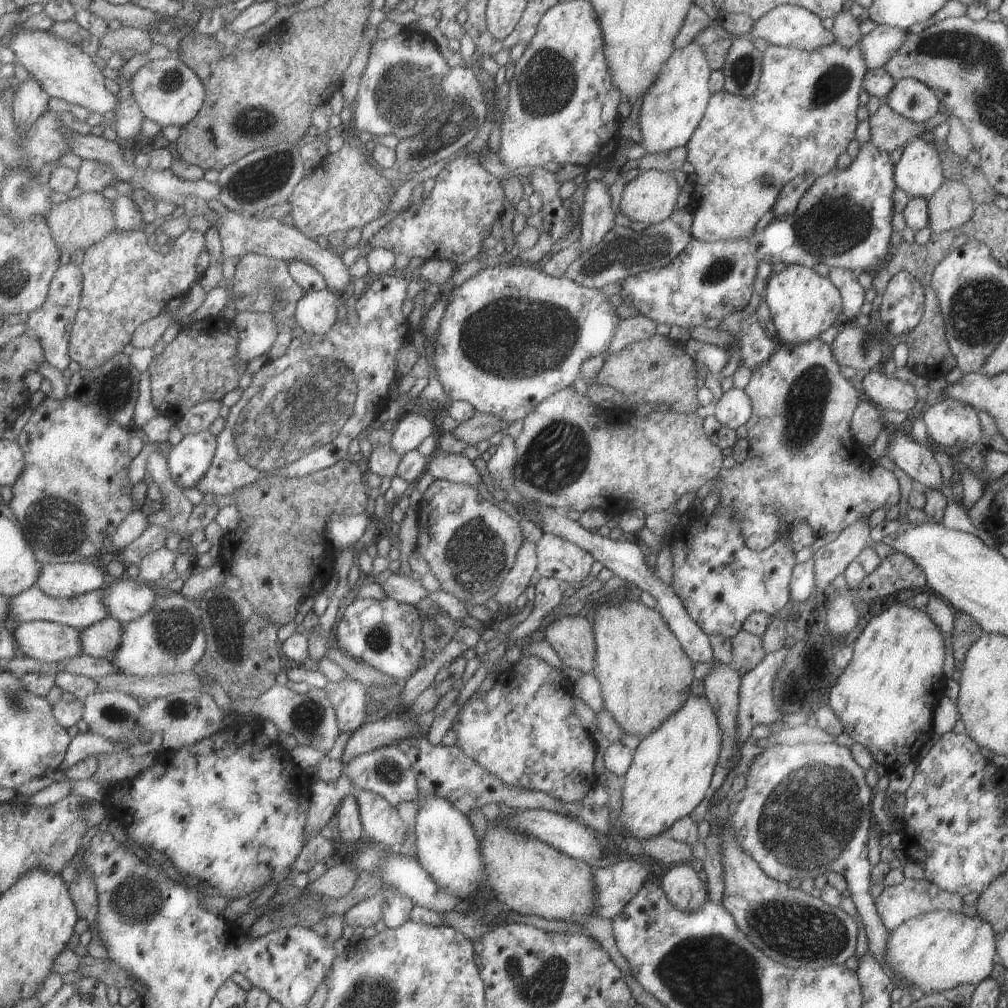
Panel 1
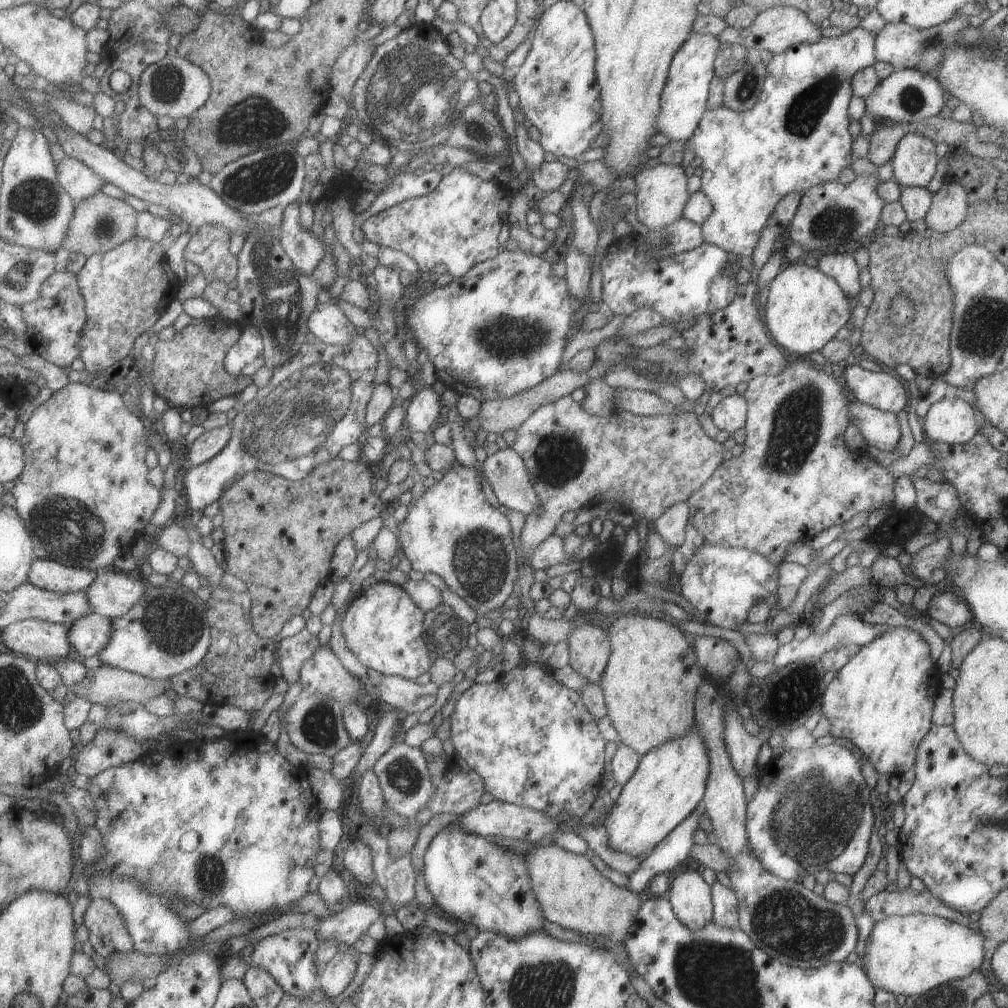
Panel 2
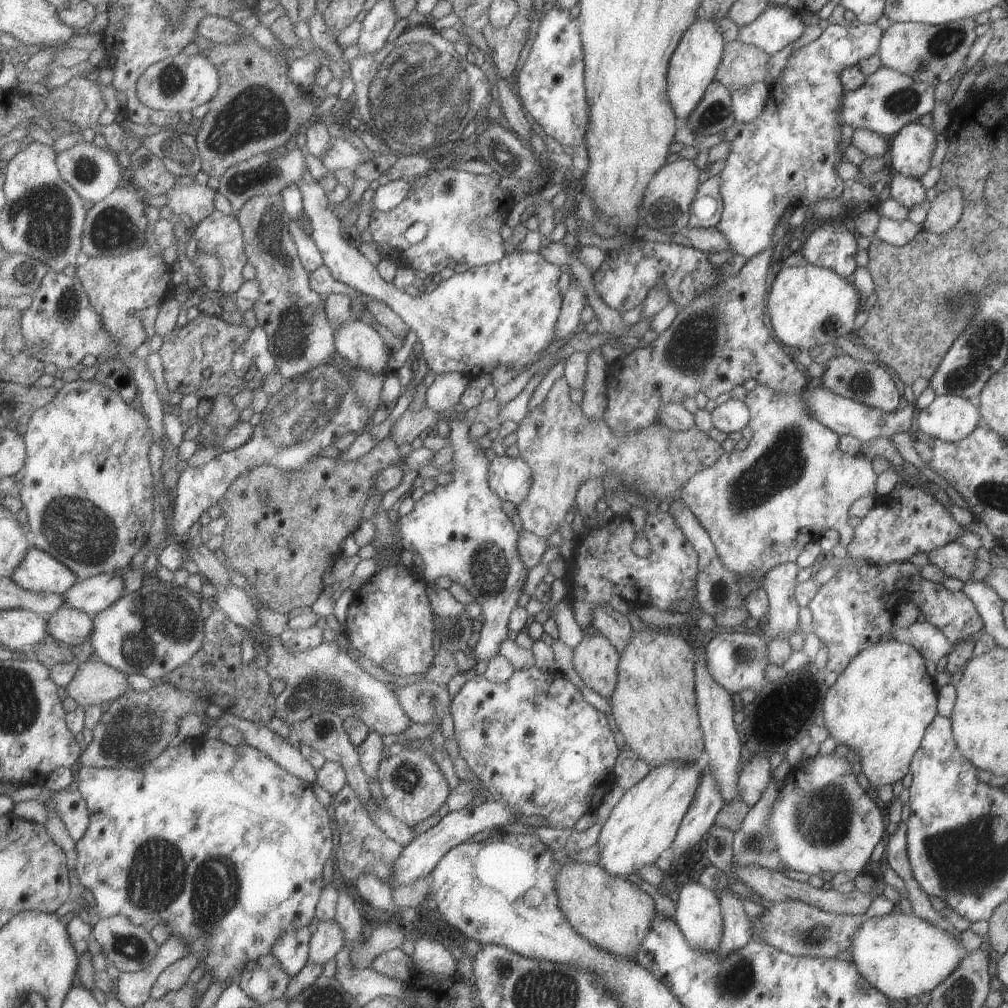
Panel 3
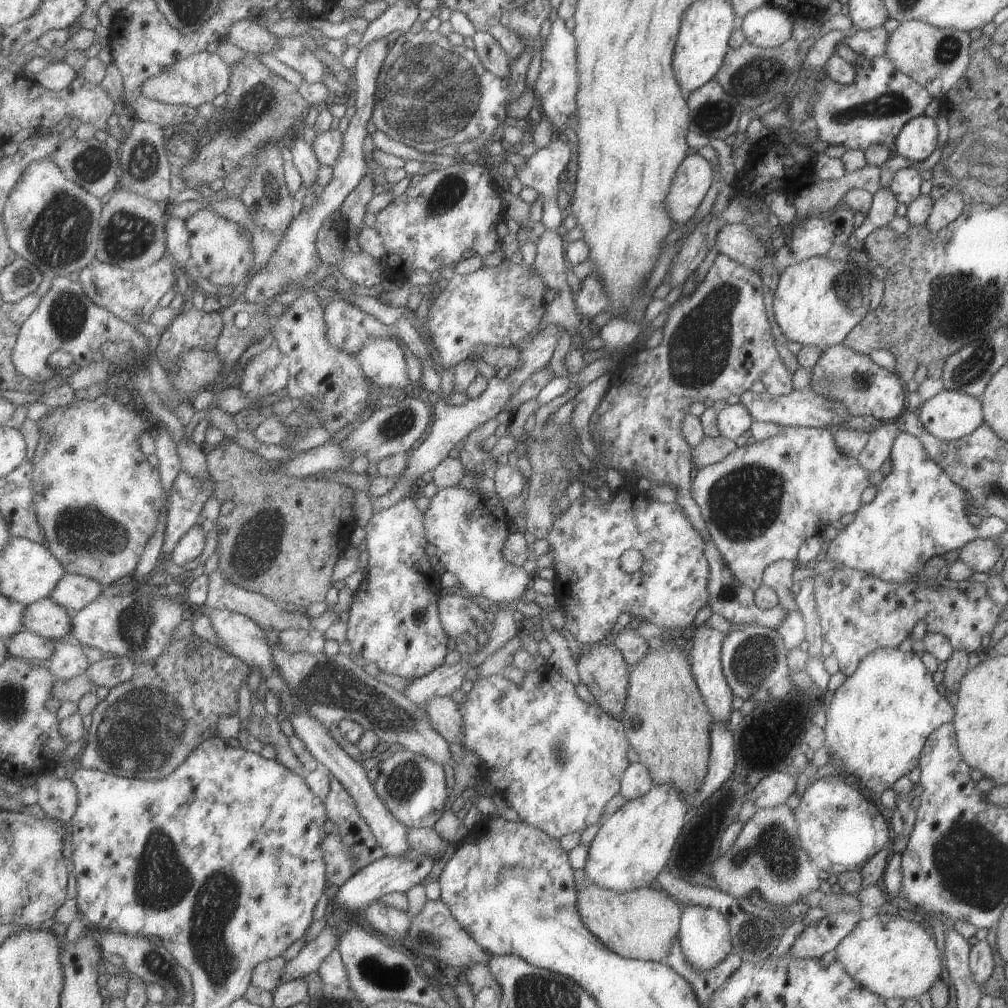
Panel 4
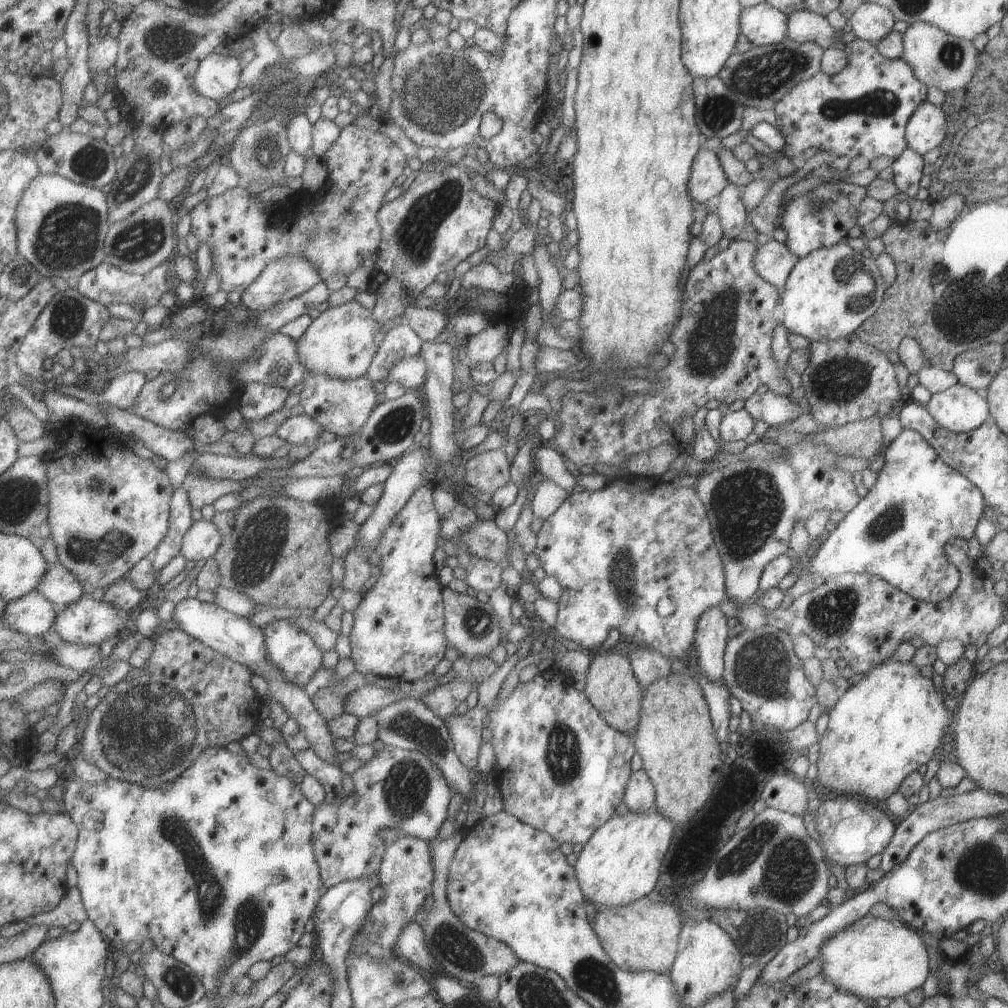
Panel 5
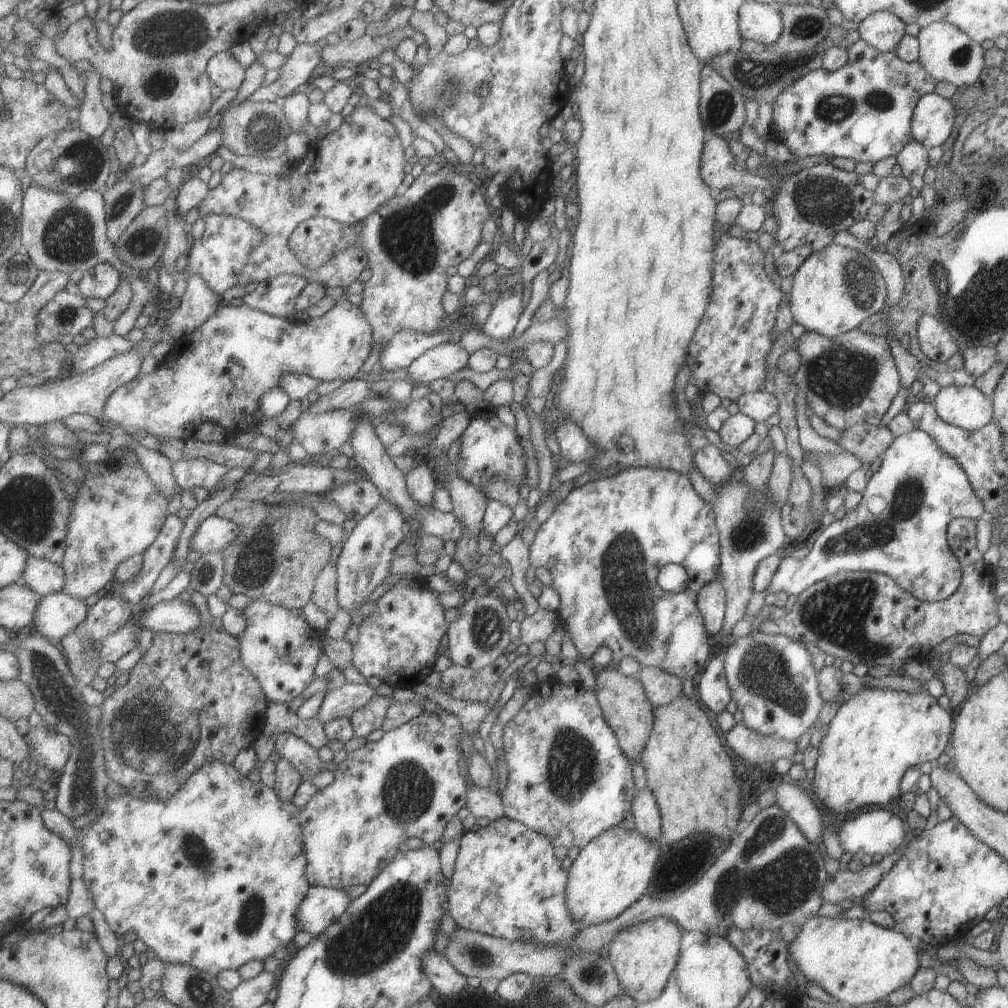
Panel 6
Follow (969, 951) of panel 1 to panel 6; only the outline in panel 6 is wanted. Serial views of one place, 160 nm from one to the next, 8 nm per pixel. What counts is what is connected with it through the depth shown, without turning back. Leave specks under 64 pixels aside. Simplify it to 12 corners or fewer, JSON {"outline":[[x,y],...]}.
{"outline":[[815,915],[788,953],[856,1007],[909,983],[919,950],[865,919]]}

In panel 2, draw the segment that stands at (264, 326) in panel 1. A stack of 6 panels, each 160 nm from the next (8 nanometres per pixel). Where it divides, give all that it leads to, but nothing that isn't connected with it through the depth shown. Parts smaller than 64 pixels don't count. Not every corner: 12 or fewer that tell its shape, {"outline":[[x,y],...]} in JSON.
{"outline":[[246,322],[226,357],[234,376],[257,374],[265,362],[261,330]]}

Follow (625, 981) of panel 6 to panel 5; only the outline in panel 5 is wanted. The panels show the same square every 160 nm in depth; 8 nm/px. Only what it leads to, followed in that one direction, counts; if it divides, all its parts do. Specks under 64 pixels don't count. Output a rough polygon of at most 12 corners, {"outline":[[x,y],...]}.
{"outline":[[670,898],[597,906],[591,928],[621,970],[668,974],[683,917]]}

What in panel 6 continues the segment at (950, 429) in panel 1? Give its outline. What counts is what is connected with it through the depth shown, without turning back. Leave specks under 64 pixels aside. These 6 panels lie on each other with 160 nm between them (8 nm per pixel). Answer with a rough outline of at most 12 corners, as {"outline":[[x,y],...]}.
{"outline":[[941,387],[932,405],[941,420],[968,431],[993,418],[976,387]]}

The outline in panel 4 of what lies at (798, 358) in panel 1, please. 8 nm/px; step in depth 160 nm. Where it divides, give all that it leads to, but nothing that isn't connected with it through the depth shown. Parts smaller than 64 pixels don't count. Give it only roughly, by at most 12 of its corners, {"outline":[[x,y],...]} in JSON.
{"outline":[[781,425],[690,485],[725,567],[755,591],[860,508],[833,431]]}

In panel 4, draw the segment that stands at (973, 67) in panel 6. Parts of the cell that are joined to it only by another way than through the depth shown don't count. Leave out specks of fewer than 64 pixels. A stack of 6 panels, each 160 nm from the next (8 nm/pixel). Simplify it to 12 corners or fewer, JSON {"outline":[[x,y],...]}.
{"outline":[[909,20],[884,57],[940,100],[970,62],[969,32]]}

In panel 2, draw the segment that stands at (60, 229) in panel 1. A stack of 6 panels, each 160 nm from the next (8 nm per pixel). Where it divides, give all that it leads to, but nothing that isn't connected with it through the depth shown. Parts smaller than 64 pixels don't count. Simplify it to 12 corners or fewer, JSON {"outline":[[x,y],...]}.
{"outline":[[98,193],[77,201],[61,249],[87,258],[137,236],[139,212]]}

